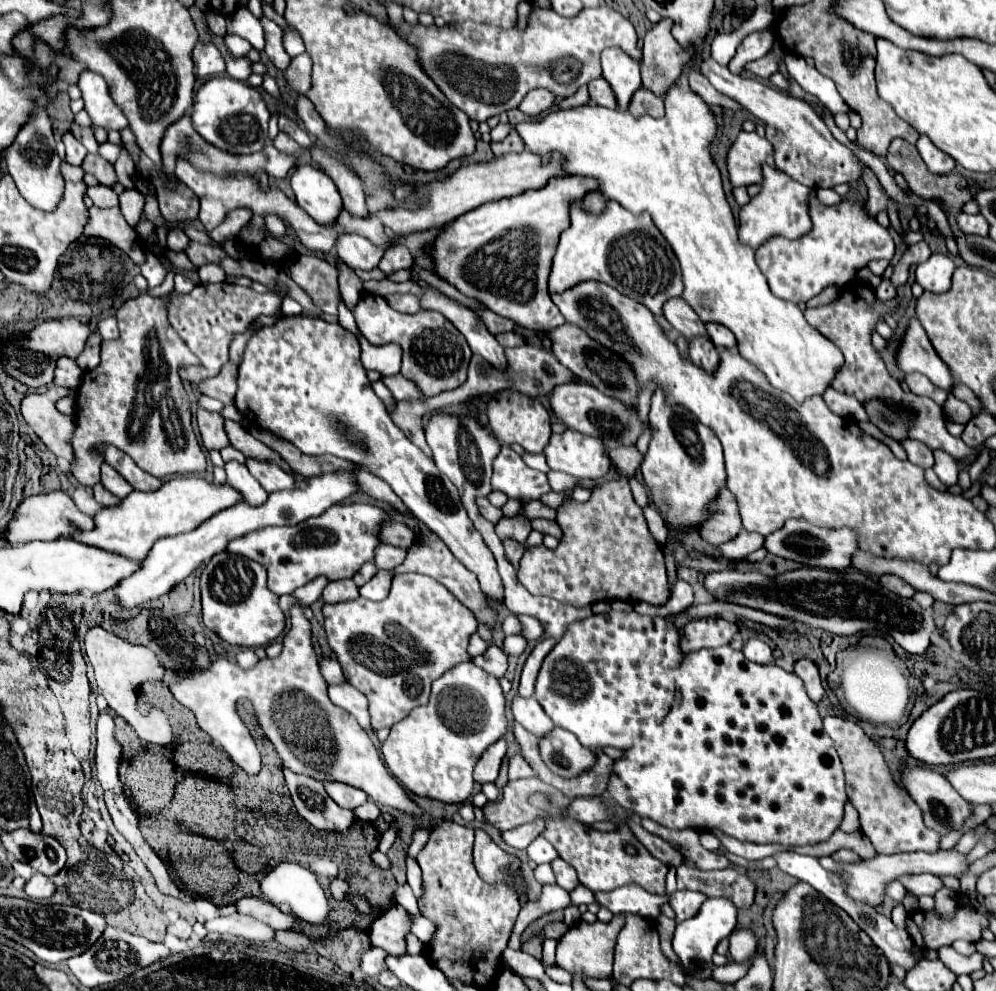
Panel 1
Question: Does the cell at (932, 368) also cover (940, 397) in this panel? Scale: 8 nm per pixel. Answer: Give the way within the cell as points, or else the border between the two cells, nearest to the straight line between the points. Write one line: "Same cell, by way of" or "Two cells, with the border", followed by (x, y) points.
Two cells, with the border (906, 374), (925, 375), (936, 387), (939, 387), (940, 389), (943, 389), (945, 390), (945, 392), (948, 393)

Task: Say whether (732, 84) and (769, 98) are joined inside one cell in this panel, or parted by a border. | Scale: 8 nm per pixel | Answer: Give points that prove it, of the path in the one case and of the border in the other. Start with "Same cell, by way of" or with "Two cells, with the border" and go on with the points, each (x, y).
Same cell, by way of (749, 95)

